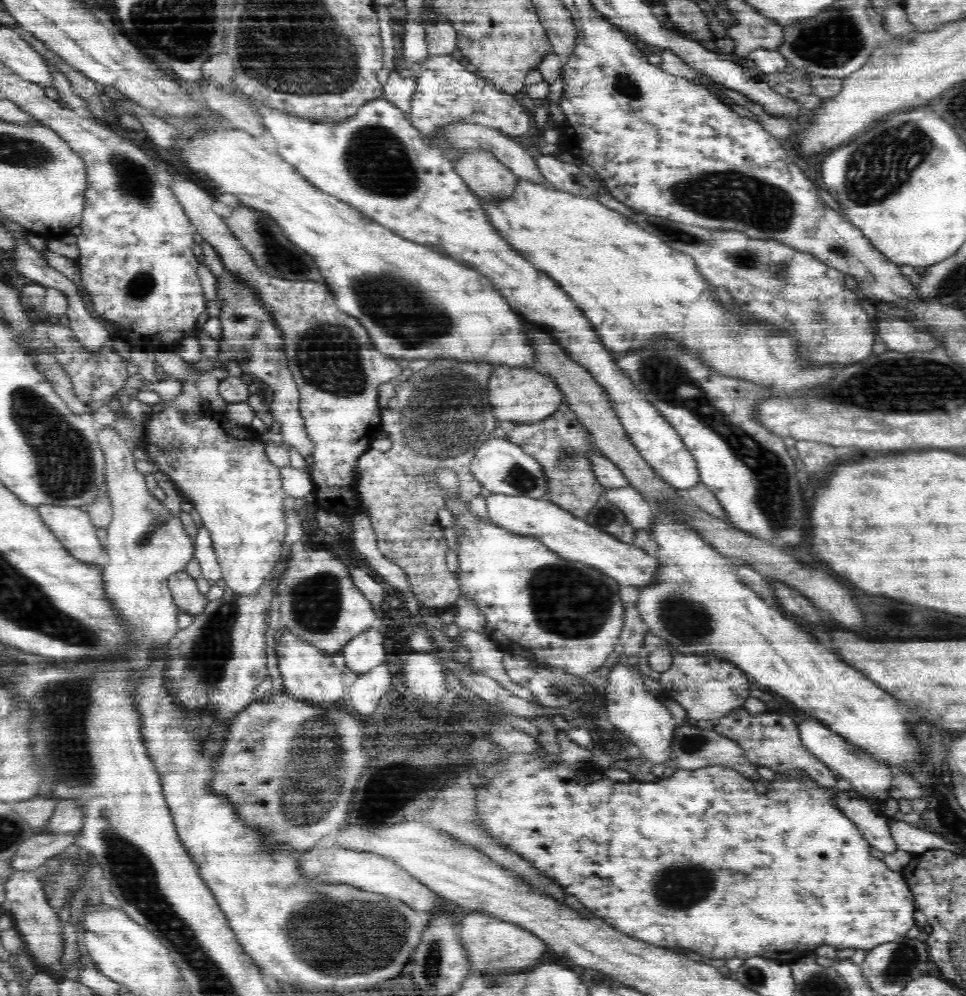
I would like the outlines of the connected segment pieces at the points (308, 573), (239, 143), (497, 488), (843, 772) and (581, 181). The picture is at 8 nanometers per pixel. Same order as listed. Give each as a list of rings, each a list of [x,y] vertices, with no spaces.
[[[304,550],[290,558],[279,602],[282,627],[328,655],[341,653],[352,638],[379,624],[371,601],[357,589],[346,566],[328,550]]]
[[[236,127],[236,130],[208,132],[186,146],[182,146],[180,140],[178,152],[186,166],[196,174],[202,174],[204,180],[210,180],[209,184],[216,186],[220,194],[236,194],[240,204],[246,208],[266,213],[290,242],[310,254],[321,272],[323,282],[333,295],[335,306],[342,313],[360,320],[380,353],[394,357],[403,364],[404,360],[414,358],[456,358],[464,362],[488,362],[494,367],[538,367],[522,318],[514,313],[486,276],[448,255],[428,250],[422,243],[402,238],[362,214],[362,211],[322,192],[290,163],[282,160],[280,154],[268,154],[249,131]]]
[[[492,436],[484,444],[478,446],[474,460],[470,462],[470,470],[474,478],[492,493],[510,496],[525,495],[530,498],[551,501],[547,493],[546,473],[543,472],[534,457],[526,454],[520,446],[514,444],[510,439]]]
[[[808,720],[808,722],[802,722],[798,728],[802,745],[837,775],[849,780],[852,790],[878,804],[889,798],[890,788],[896,776],[890,766],[884,762],[875,761],[870,754],[859,749],[858,746],[851,745],[839,733],[828,729],[822,722]]]
[[[540,155],[534,162],[547,182],[556,190],[569,191],[570,194],[576,195],[588,195],[596,199],[598,185],[592,181],[592,175],[588,169],[559,161],[553,155]]]

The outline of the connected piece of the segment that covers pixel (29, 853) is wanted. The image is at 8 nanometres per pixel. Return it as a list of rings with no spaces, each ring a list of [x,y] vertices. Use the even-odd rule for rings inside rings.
[[[79,832],[74,834],[33,834],[28,840],[20,843],[16,854],[9,860],[9,865],[16,871],[33,871],[47,858],[64,852],[67,846],[75,842]]]

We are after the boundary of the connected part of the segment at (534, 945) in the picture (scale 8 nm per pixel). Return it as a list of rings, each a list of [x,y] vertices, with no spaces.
[[[486,913],[466,914],[458,926],[458,938],[462,948],[466,949],[470,974],[478,973],[494,977],[495,980],[532,969],[542,960],[547,948],[547,944],[535,934]]]

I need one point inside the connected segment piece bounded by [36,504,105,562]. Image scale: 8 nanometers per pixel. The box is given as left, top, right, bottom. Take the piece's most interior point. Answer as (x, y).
(74, 527)

